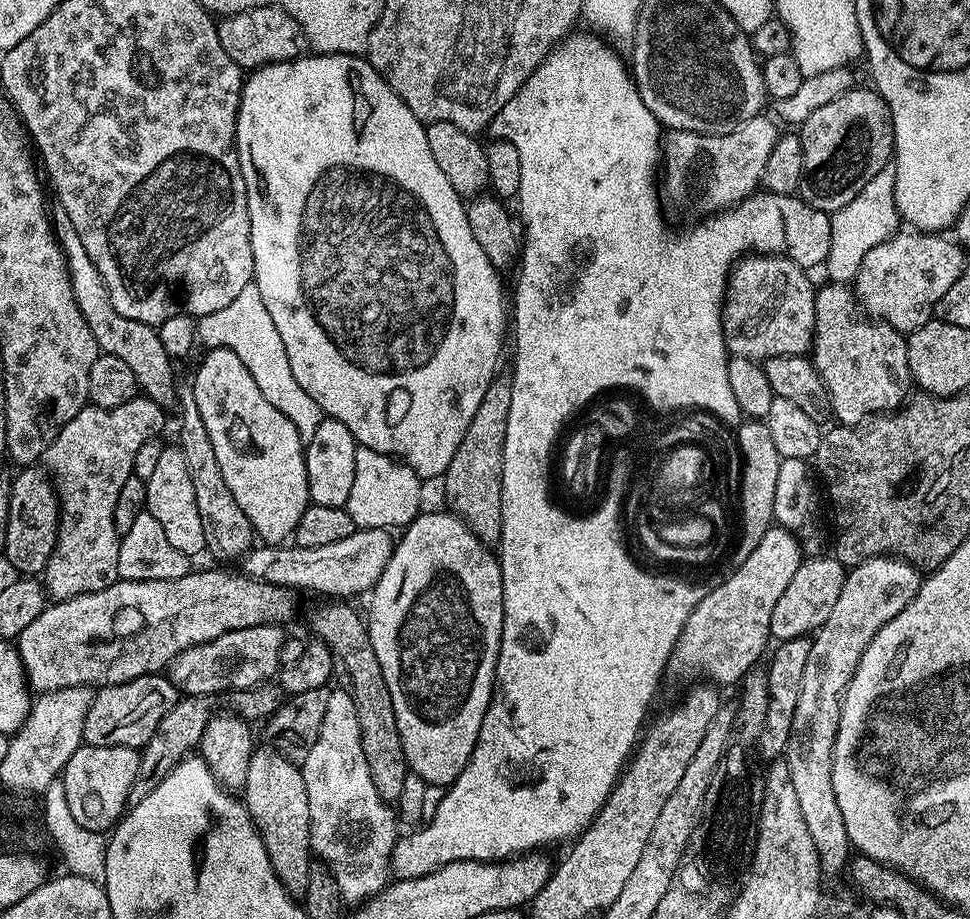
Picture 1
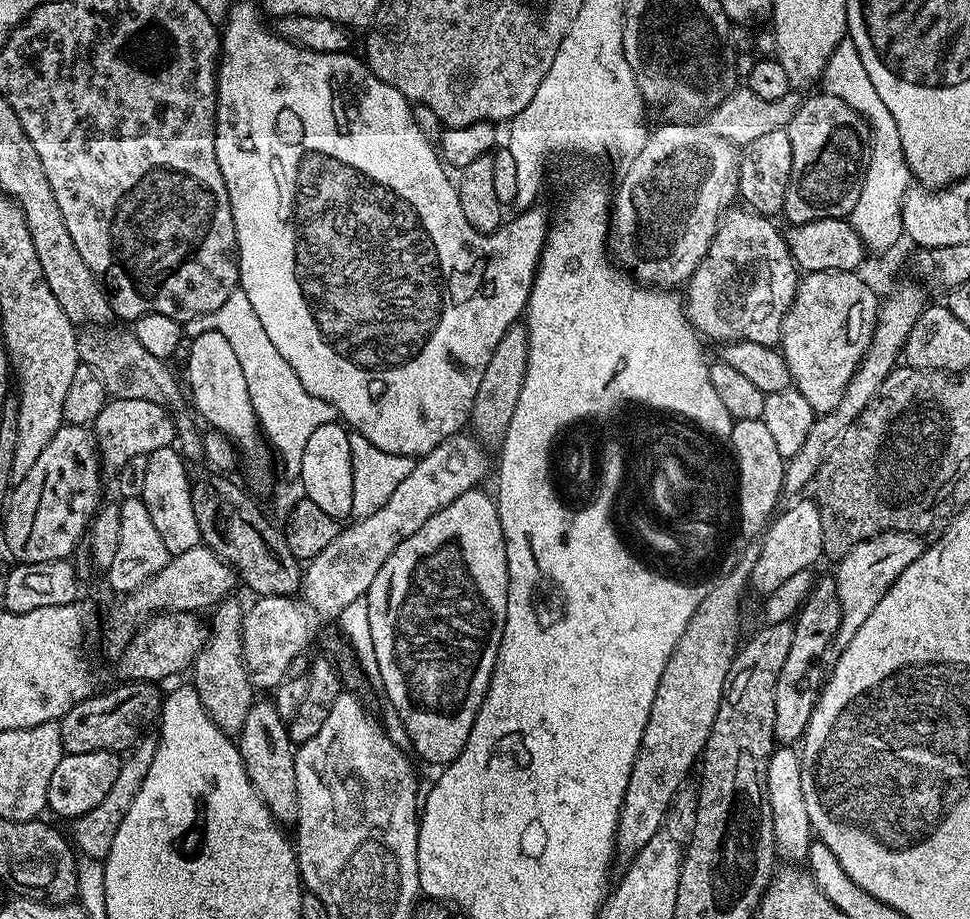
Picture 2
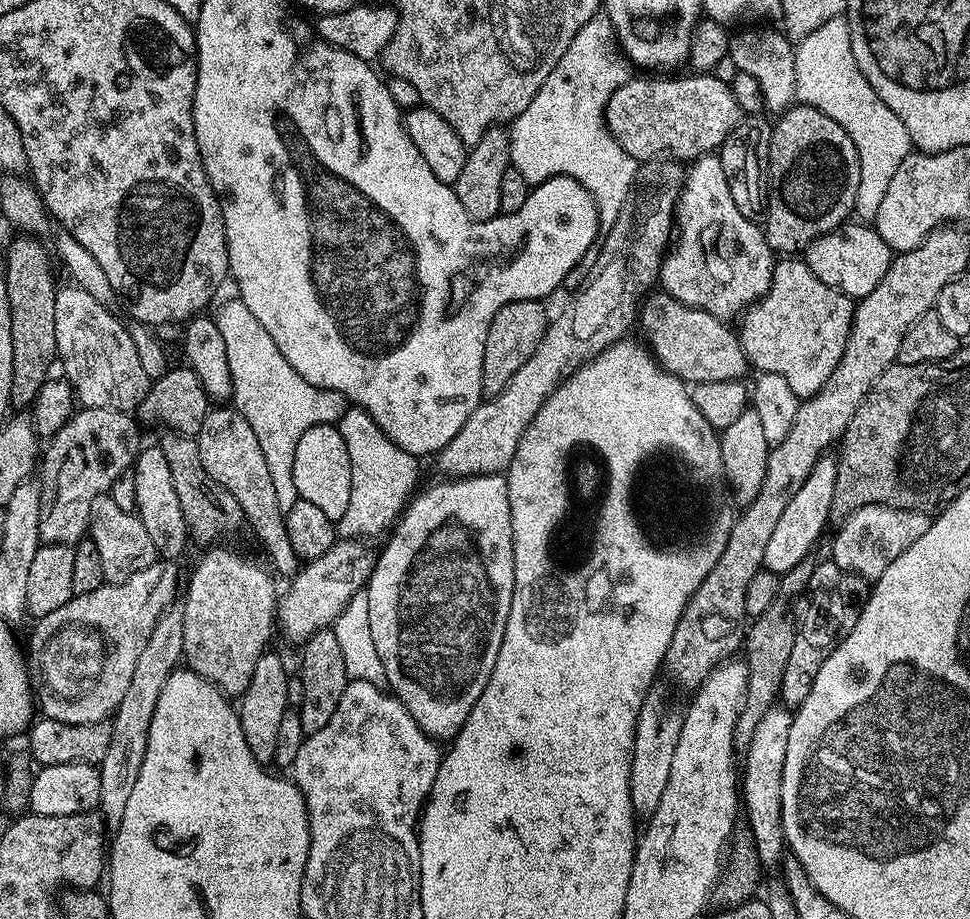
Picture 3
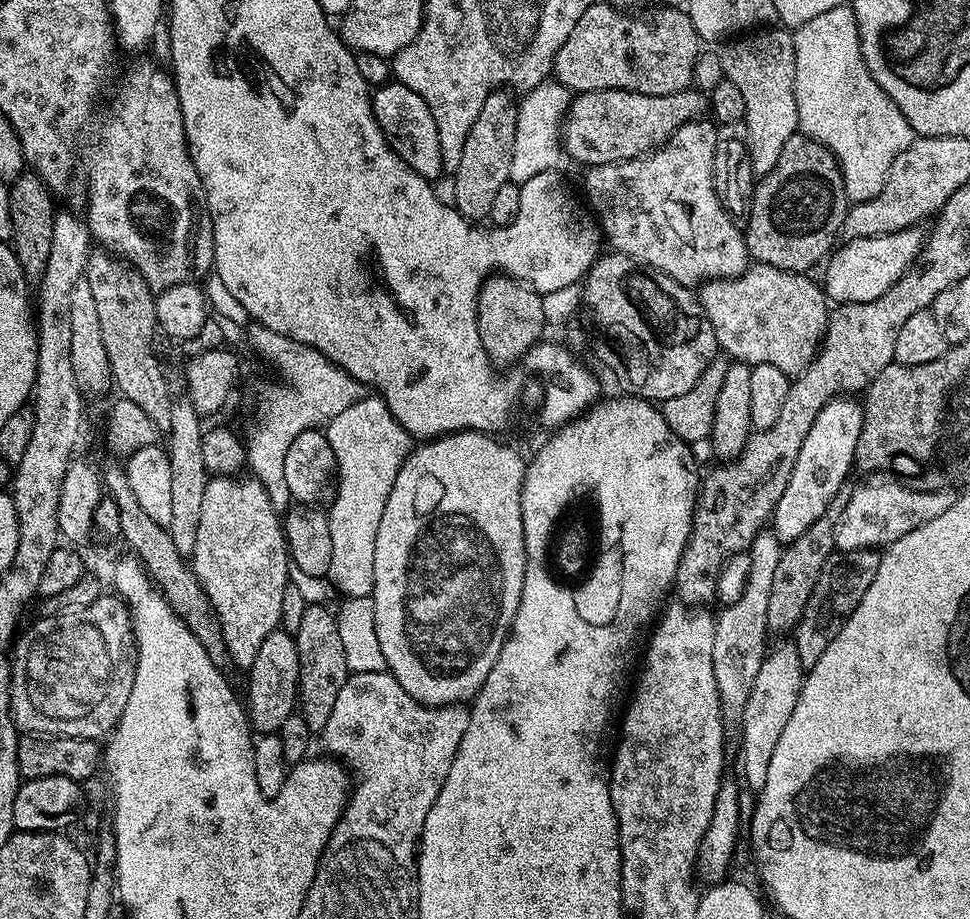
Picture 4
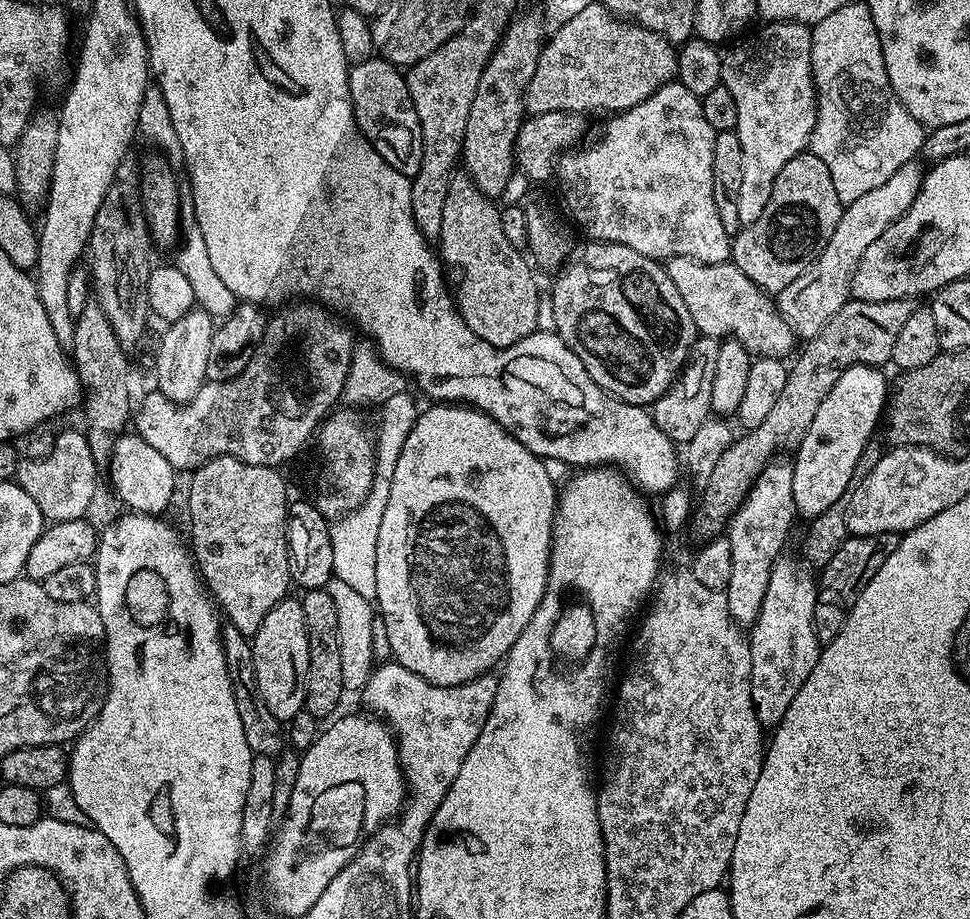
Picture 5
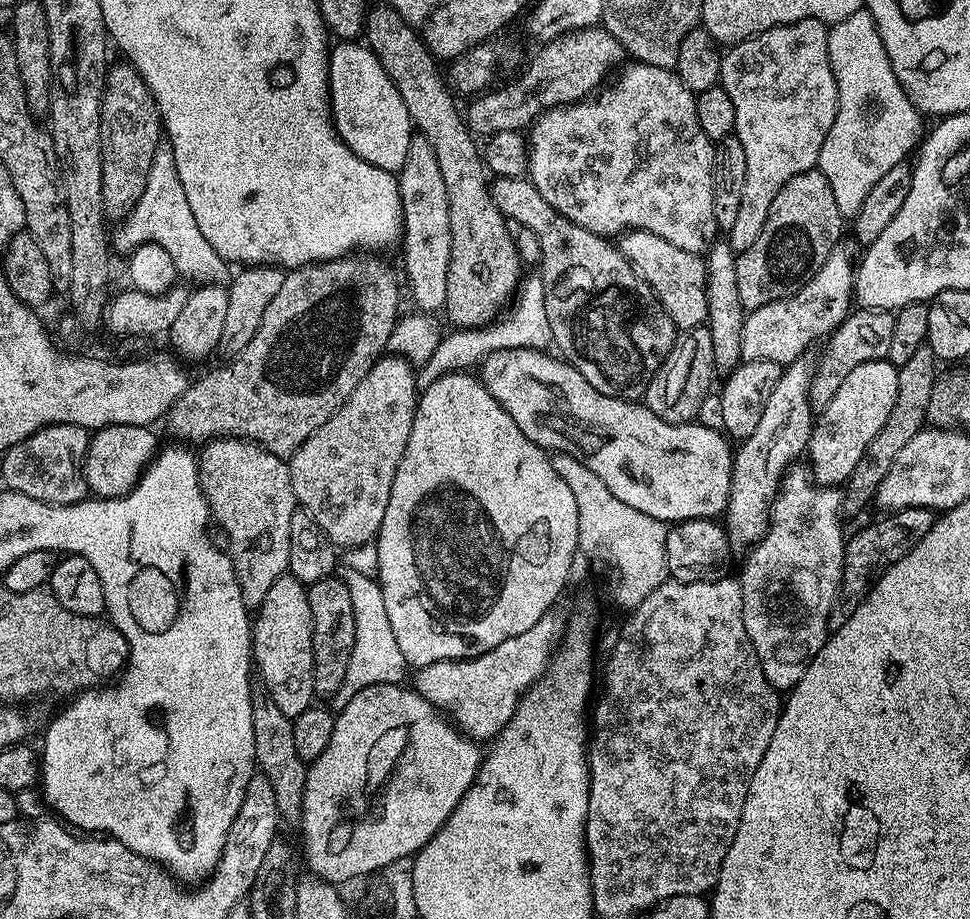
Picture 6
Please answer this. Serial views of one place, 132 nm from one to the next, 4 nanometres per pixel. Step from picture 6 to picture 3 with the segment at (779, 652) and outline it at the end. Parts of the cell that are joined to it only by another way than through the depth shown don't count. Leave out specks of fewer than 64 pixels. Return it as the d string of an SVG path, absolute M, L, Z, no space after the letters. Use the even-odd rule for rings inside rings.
M773 706L762 714L754 734L747 741L748 753L742 756L740 776L741 801L748 818L749 833L755 842L763 865L774 863L785 851L786 841L781 827L781 778L786 760L786 741L790 738L793 713L783 706Z

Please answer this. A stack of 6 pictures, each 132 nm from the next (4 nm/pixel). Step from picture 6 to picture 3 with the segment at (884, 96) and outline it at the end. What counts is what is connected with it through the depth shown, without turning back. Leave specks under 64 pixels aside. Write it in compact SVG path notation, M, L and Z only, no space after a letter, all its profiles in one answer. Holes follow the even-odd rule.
M843 15L830 18L830 22L822 22L818 30L795 45L794 51L796 100L834 118L834 122L850 134L850 142L854 142L854 150L858 150L860 163L854 212L861 221L875 221L878 206L882 206L882 197L890 187L890 178L894 178L898 166L902 166L902 158L913 151L910 134L906 126L902 126L902 118L898 118L898 114L894 114L894 110L874 94L874 86L870 86L862 70L858 70L850 42L850 26Z

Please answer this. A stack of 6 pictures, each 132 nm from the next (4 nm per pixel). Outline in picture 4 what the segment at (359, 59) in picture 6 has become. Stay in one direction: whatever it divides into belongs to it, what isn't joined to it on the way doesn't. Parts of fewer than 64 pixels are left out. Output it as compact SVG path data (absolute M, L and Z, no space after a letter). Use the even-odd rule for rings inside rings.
M387 82L372 92L372 109L376 115L388 145L404 159L420 176L429 182L436 182L442 176L442 146L438 144L438 126L434 122L434 114L430 114L430 106L410 90L410 86L399 82Z

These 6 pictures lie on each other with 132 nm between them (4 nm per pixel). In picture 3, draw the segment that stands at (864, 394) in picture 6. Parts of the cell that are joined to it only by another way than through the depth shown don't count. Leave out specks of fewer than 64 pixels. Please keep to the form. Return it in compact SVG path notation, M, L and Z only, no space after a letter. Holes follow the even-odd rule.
M825 454L810 470L810 478L802 482L802 486L786 502L786 510L782 510L782 518L778 518L770 537L770 546L766 546L764 568L769 572L783 574L794 570L802 558L813 555L816 543L824 532L828 520L832 516L832 499L834 498L834 482L836 481L836 456Z

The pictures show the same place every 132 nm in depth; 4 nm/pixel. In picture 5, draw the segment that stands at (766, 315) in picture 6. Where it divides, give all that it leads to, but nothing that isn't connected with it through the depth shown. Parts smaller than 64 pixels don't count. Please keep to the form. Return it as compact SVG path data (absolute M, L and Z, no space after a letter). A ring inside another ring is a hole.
M913 162L898 166L898 170L894 170L886 182L882 182L882 186L844 205L844 213L842 218L838 218L838 226L834 226L834 234L830 234L830 242L826 242L807 270L798 274L798 278L794 278L794 282L790 282L790 286L775 297L774 303L782 318L801 341L807 342L817 336L822 326L826 326L826 322L830 322L830 318L834 318L834 314L838 314L838 310L848 303L852 275L862 254L866 254L866 246L870 246L870 242L878 242L888 227L902 218L906 210L910 210L924 183L924 172L918 165Z

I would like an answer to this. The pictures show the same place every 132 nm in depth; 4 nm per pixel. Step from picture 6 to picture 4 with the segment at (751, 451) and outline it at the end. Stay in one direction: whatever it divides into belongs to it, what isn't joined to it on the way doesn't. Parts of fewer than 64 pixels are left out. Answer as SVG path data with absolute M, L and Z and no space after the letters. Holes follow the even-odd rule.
M773 531L759 532L747 551L750 558L750 578L746 578L746 590L742 590L742 598L738 598L738 602L733 604L723 605L719 609L720 616L718 612L715 617L714 678L718 682L720 706L725 713L739 714L744 711L750 690L754 686L754 678L758 678L758 670L770 647L766 613L770 607L770 589L781 551L781 542Z

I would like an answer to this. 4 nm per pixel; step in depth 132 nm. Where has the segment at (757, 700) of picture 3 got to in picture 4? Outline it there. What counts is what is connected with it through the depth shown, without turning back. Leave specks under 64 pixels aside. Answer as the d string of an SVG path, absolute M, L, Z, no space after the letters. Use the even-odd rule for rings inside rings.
M843 499L832 500L830 506L826 506L826 514L822 514L822 518L818 518L818 522L810 526L810 530L806 530L799 538L794 538L794 542L787 544L781 551L770 589L770 607L766 613L769 633L791 633L802 618L806 602L810 602L810 594L814 594L814 586L822 574L822 566L826 566L832 553L837 551L836 527L843 509Z

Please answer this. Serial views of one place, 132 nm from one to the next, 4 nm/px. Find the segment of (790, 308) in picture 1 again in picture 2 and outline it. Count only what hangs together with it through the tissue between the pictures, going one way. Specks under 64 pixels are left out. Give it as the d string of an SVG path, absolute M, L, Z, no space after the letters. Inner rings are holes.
M740 206L720 219L710 250L686 282L688 321L701 337L779 345L784 315L794 302L798 269L785 233L772 224L769 217L757 216Z

